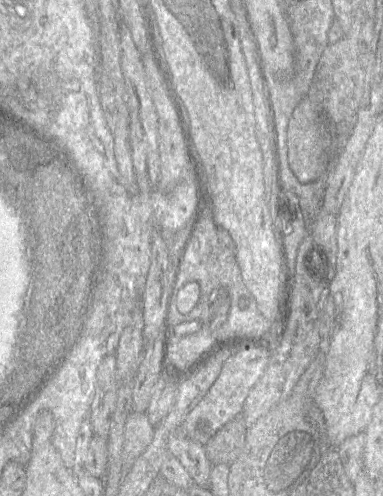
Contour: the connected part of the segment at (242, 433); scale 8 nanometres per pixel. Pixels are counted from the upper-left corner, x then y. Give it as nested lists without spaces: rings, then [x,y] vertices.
[[[241,415],[221,427],[205,445],[210,463],[230,466],[243,451],[247,430]]]

